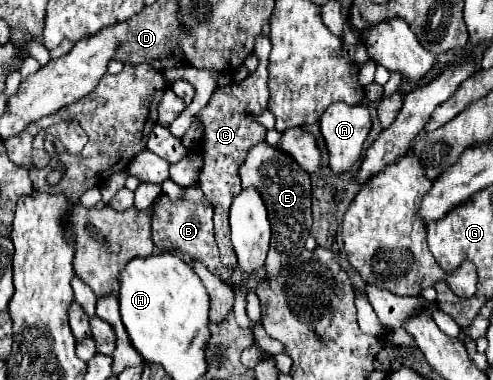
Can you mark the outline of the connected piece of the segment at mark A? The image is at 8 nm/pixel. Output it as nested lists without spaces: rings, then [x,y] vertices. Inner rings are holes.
[[[334,103],[330,105],[320,119],[320,133],[324,137],[326,149],[328,149],[328,167],[332,169],[332,173],[344,173],[348,171],[362,155],[362,145],[368,137],[372,123],[370,123],[370,109],[366,105],[356,105],[356,107],[348,107],[346,103]]]

